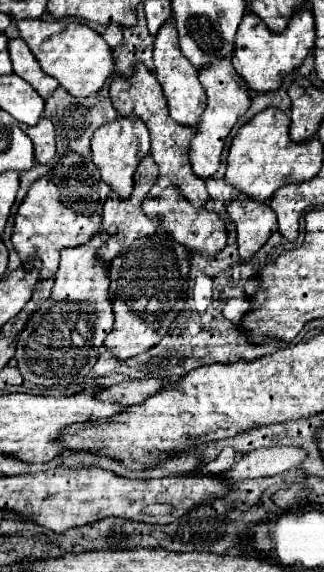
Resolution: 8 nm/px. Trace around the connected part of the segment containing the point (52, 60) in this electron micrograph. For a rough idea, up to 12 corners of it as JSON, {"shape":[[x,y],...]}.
{"shape":[[22,19],[40,67],[74,97],[114,71],[112,49],[84,23]]}

